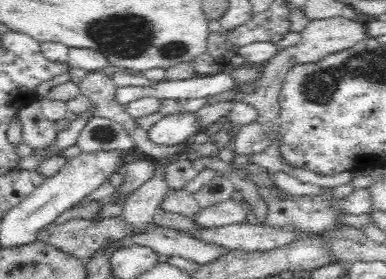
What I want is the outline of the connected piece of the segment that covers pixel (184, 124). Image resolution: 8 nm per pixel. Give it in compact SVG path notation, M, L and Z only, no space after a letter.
M181 112L163 117L147 132L150 142L164 146L182 144L190 141L200 132L198 115L193 112Z

